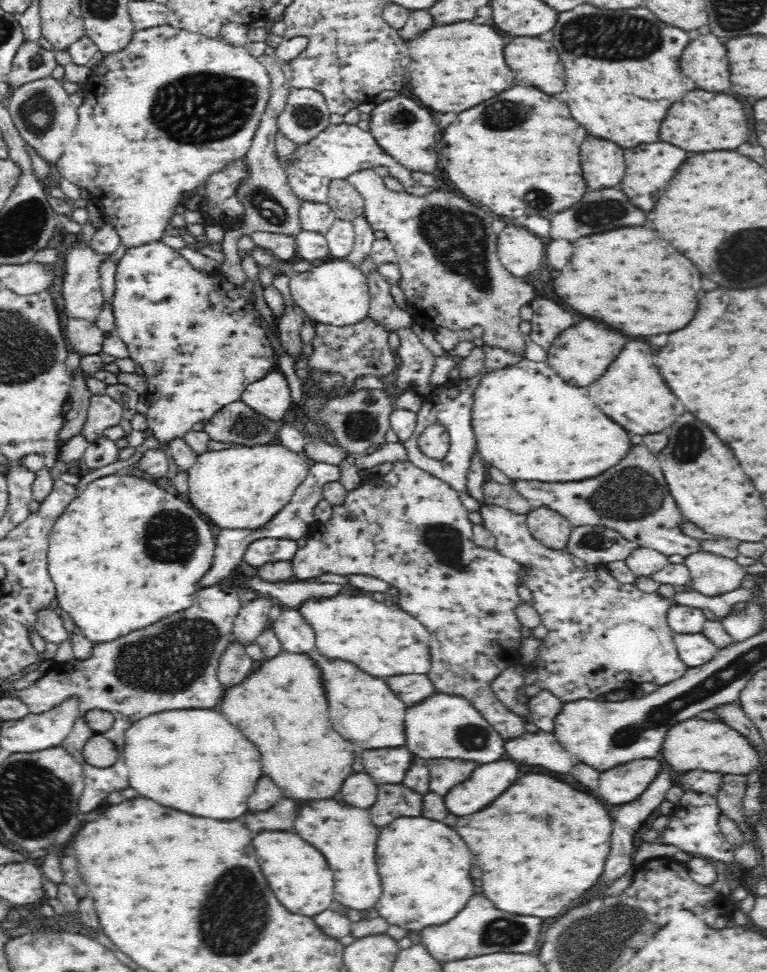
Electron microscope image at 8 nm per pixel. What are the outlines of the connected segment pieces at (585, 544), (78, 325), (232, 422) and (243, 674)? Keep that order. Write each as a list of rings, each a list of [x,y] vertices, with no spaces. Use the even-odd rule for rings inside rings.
[[[582,525],[573,528],[571,538],[565,551],[588,562],[608,566],[612,561],[626,560],[626,558],[639,547],[637,542],[626,539],[620,532],[606,525]]]
[[[72,317],[68,318],[66,332],[66,340],[70,341],[73,348],[88,356],[96,355],[101,350],[106,335],[98,324]]]
[[[241,399],[226,404],[209,421],[204,430],[212,440],[248,447],[268,445],[281,428],[280,420],[259,414]]]
[[[231,642],[220,658],[217,672],[218,682],[226,691],[242,684],[253,674],[254,666],[252,664],[254,662],[246,656],[245,648]]]

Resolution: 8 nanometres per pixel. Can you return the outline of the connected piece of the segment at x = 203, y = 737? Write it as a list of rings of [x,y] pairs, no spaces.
[[[190,710],[190,712],[162,712],[138,720],[134,728],[125,732],[123,758],[128,766],[128,784],[138,796],[150,798],[166,808],[186,812],[202,818],[234,820],[248,810],[248,798],[260,778],[260,756],[252,742],[248,742],[220,712]]]

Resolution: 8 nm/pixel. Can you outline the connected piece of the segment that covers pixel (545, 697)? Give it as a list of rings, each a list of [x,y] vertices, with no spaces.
[[[542,688],[542,690],[536,692],[535,696],[529,699],[525,707],[532,712],[531,716],[534,718],[538,728],[542,728],[546,732],[552,732],[556,716],[562,712],[564,704],[565,702],[554,695],[552,691]]]

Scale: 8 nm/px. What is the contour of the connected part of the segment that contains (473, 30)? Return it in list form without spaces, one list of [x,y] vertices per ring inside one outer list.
[[[454,22],[432,26],[410,40],[412,62],[406,68],[414,94],[436,112],[460,112],[510,88],[512,72],[504,60],[504,38],[486,24]]]

